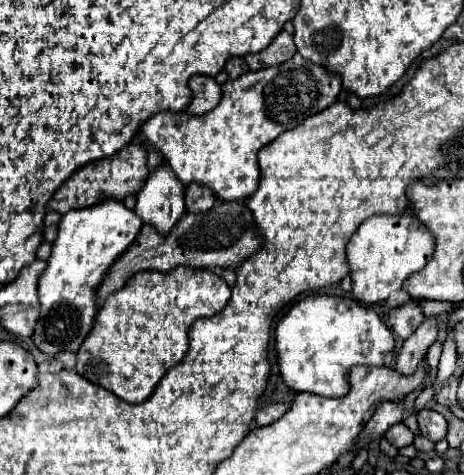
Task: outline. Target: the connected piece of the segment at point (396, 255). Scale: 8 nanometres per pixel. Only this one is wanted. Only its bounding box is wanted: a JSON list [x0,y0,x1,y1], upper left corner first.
[348,215,434,305]

